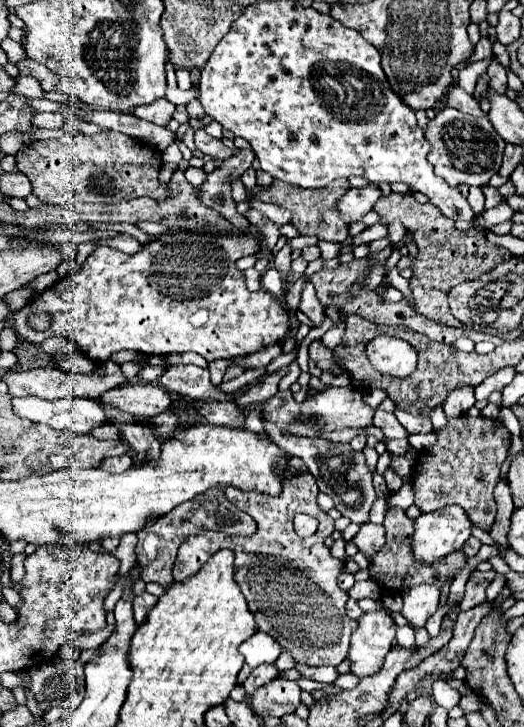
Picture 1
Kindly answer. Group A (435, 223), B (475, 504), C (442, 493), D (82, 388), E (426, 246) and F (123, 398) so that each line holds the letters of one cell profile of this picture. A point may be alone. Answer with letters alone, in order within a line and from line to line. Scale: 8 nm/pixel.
A E
B C
D
F

